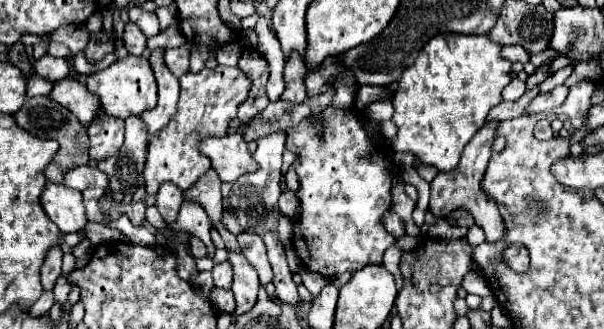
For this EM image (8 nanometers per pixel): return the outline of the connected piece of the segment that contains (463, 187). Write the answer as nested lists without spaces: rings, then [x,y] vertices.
[[[498,121],[486,123],[472,137],[472,141],[466,145],[466,149],[462,153],[462,159],[460,159],[460,165],[450,173],[438,173],[434,177],[434,181],[432,181],[432,185],[430,185],[430,209],[432,209],[434,215],[444,217],[444,215],[452,213],[456,207],[464,207],[464,209],[468,209],[472,213],[476,225],[484,229],[486,241],[492,241],[492,243],[500,241],[506,235],[506,225],[502,221],[502,215],[498,213],[496,203],[482,193],[480,183],[482,183],[482,177],[484,177],[486,165],[488,165],[488,161],[492,157],[492,141],[496,137],[496,129],[498,129]]]

